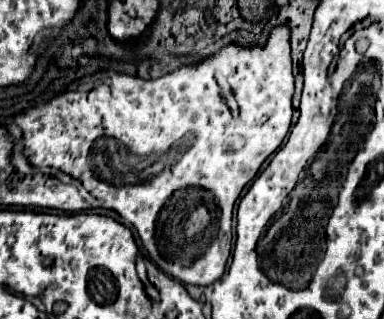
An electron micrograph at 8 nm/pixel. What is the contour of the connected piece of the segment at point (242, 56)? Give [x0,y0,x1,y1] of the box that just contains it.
[16,26,294,286]

